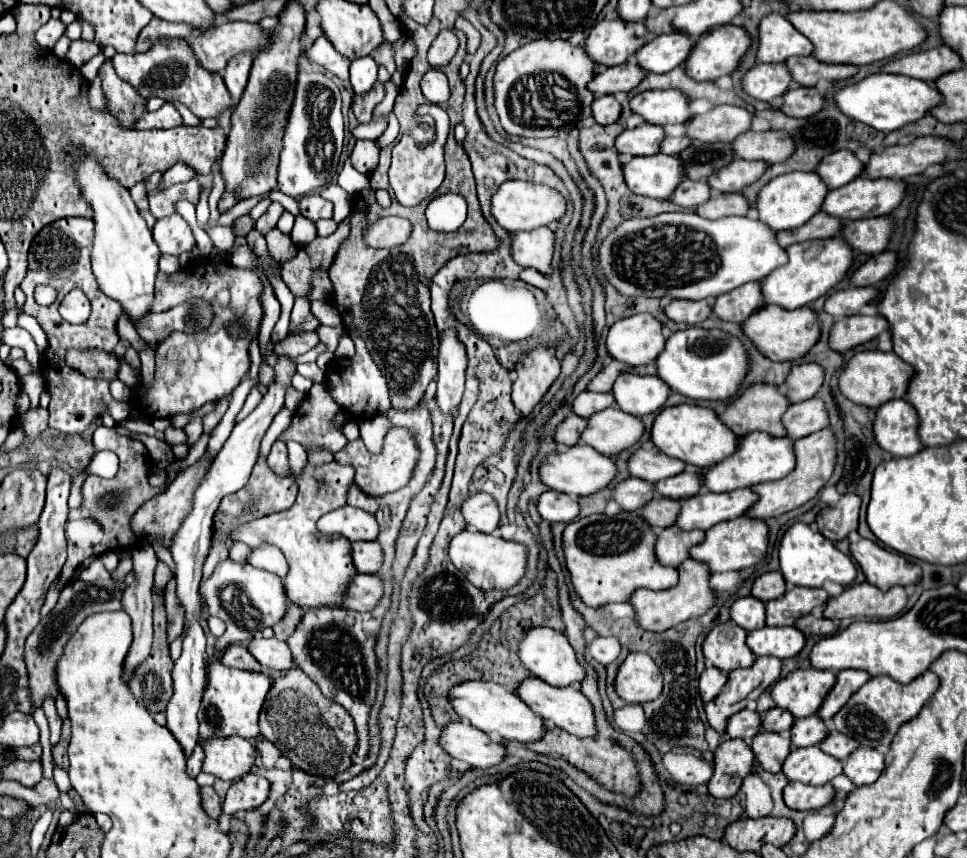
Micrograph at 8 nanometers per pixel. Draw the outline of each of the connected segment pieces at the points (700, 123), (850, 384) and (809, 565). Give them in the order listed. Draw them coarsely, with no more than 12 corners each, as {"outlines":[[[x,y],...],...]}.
{"outlines":[[[720,105],[688,121],[694,143],[734,141],[754,115]],[[862,351],[840,391],[878,409],[908,391],[914,367],[896,353]],[[794,523],[780,543],[788,583],[848,587],[856,567],[820,531]]]}

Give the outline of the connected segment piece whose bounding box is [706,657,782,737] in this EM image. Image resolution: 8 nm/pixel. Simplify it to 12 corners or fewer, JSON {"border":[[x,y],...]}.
{"border":[[758,657],[728,675],[728,691],[706,705],[710,727],[726,737],[730,715],[756,687],[776,683],[782,661]]}

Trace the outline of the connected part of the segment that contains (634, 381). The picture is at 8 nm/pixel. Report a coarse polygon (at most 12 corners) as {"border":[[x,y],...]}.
{"border":[[624,373],[612,393],[636,417],[658,411],[670,387],[660,377]]}

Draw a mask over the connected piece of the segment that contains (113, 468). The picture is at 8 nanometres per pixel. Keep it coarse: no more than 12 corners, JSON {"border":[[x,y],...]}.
{"border":[[98,452],[87,473],[102,478],[115,477],[119,468],[117,455]]}

